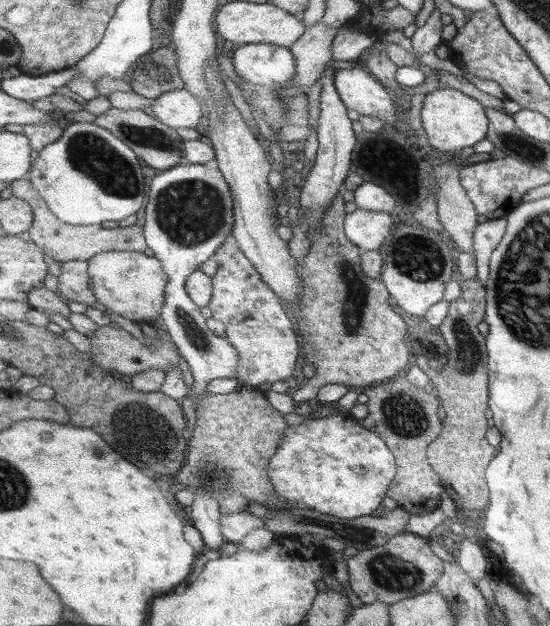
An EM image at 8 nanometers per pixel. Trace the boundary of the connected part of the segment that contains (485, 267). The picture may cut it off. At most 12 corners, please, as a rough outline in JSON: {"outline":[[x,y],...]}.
{"outline":[[504,223],[479,225],[474,235],[477,278],[489,279],[491,256]]}

